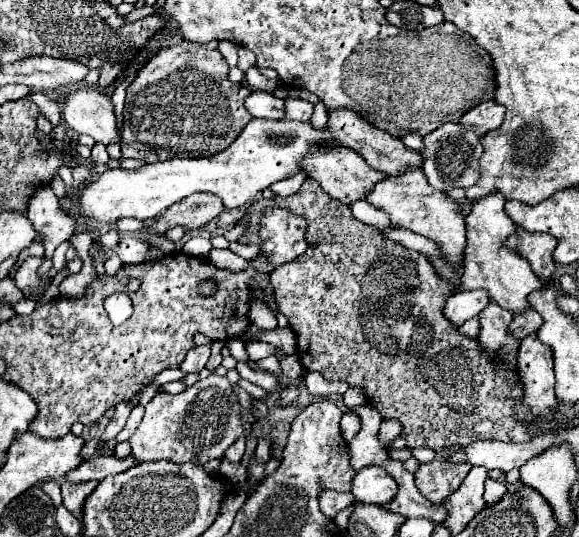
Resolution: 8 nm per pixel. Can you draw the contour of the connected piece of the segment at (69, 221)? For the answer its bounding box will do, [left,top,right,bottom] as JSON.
[28,187,76,257]

